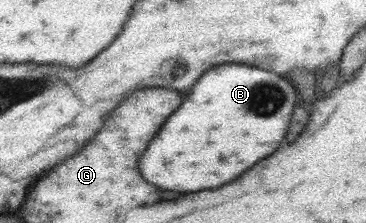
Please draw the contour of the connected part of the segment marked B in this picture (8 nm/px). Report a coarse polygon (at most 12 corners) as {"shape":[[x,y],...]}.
{"shape":[[207,69],[139,161],[195,193],[279,149],[296,90]]}

